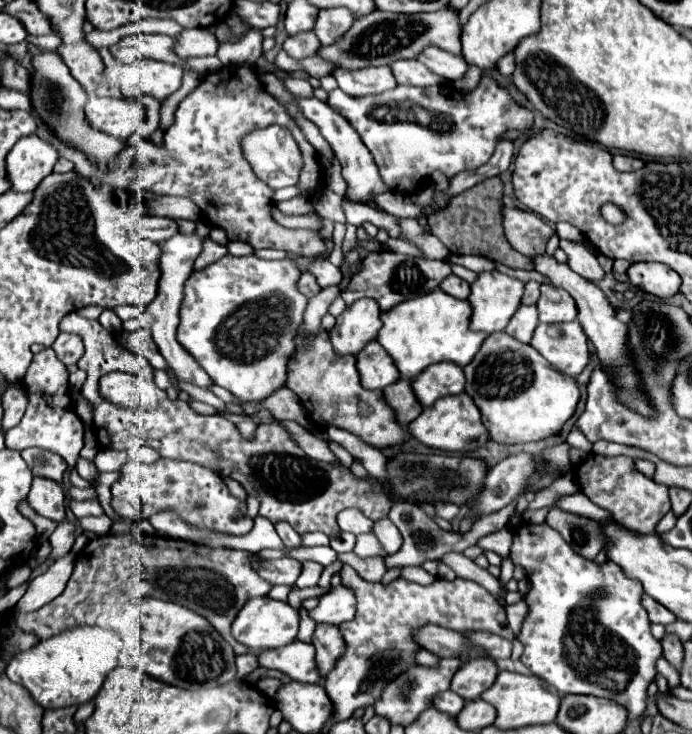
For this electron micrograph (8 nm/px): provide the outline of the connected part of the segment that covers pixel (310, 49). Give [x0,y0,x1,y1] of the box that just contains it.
[284,32,322,60]

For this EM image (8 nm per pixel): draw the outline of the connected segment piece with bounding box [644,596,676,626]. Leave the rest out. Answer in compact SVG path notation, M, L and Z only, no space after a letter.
M644 596L644 608L648 610L648 618L650 618L650 622L654 622L654 624L666 626L666 624L672 624L672 622L676 620L676 616L674 616L668 608L664 608L660 602L656 602L656 600L650 598L650 596Z

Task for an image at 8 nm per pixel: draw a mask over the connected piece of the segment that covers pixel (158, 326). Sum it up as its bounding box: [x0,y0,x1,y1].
[146,220,212,390]

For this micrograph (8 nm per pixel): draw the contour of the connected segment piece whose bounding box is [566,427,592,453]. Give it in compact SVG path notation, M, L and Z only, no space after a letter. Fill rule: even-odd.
M573 427L569 433L566 442L568 442L571 447L577 448L583 452L589 453L592 451L592 444L588 441L584 434L575 427Z

